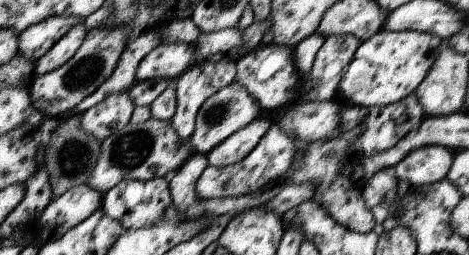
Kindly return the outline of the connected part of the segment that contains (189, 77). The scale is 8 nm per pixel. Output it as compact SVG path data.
M220 60L219 62L201 61L190 66L174 82L176 92L176 113L172 116L173 128L180 136L181 143L189 142L196 125L196 116L204 100L214 95L219 89L231 84L236 77L236 62Z

